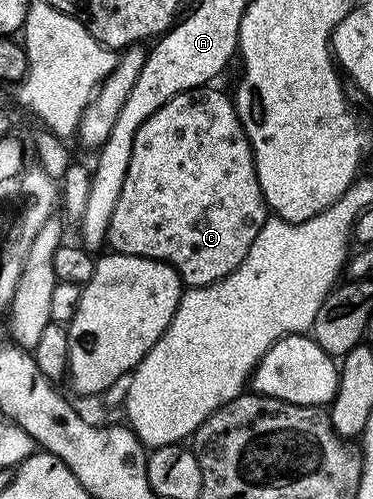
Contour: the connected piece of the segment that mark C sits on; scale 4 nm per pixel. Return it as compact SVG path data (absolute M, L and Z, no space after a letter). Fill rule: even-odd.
M204 87L201 89L190 89L187 93L178 93L169 103L165 103L137 131L133 139L133 151L129 155L129 171L125 171L125 187L121 187L121 195L117 195L117 207L113 207L113 219L109 219L109 231L107 232L107 245L116 253L125 255L137 255L138 257L148 257L164 261L166 265L171 265L179 273L184 286L196 289L217 283L225 279L249 255L249 247L253 247L253 239L257 239L257 231L267 222L269 210L267 201L263 198L261 187L257 183L257 171L255 170L255 160L249 139L239 122L239 116L235 110L235 102L230 96L227 97L215 87Z

